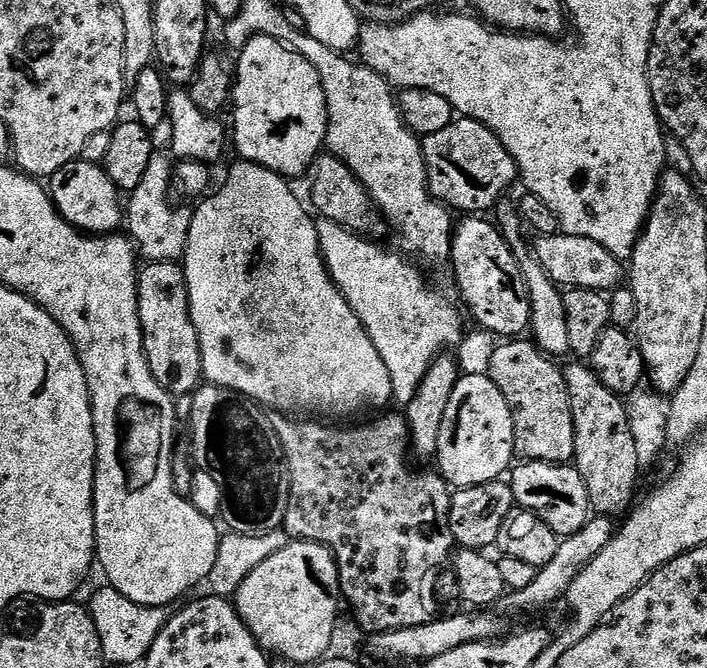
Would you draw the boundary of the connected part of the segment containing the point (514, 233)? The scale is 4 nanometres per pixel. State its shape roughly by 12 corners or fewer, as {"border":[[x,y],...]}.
{"border":[[515,203],[494,220],[522,270],[531,335],[552,358],[569,355],[564,292],[524,241]]}

